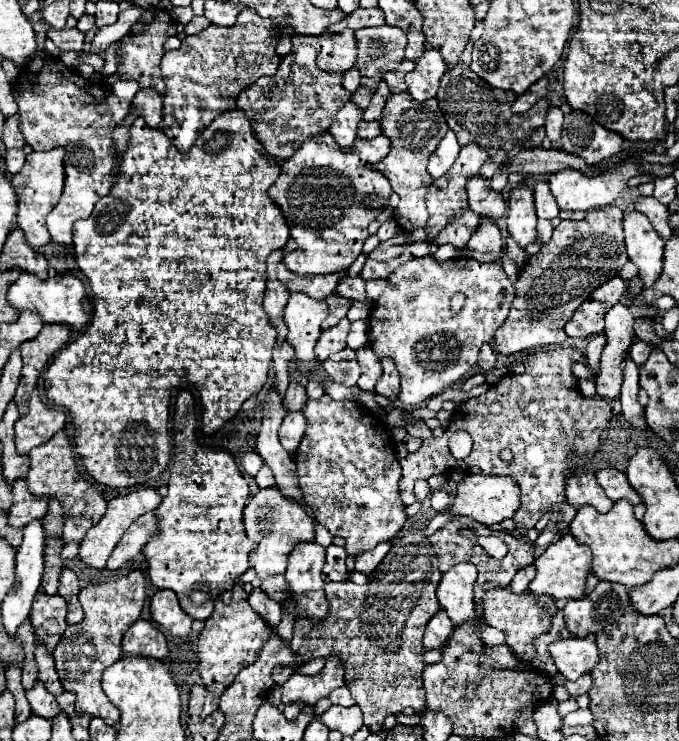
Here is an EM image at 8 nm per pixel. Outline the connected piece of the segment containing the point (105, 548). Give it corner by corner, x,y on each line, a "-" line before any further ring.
137,487
127,495
119,495
119,497
111,499
107,503
107,513
101,517
101,521
95,527
91,527
91,531
87,531
85,539
81,541
79,555
77,555
79,561
91,569
103,569
107,563
107,557
119,543
119,537
129,529
129,525
135,523
143,513
155,511
159,507
159,503
161,503
161,495
157,493
157,489
145,489
145,487

